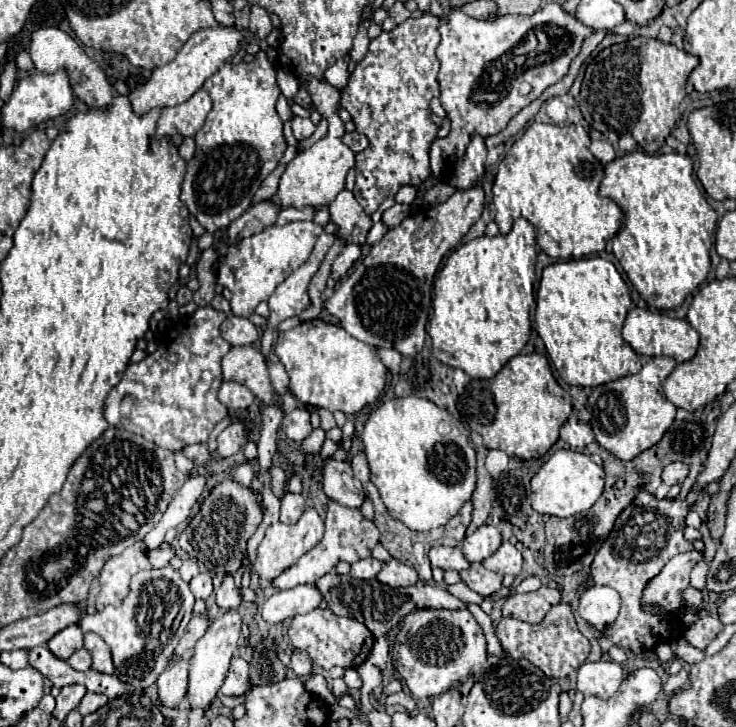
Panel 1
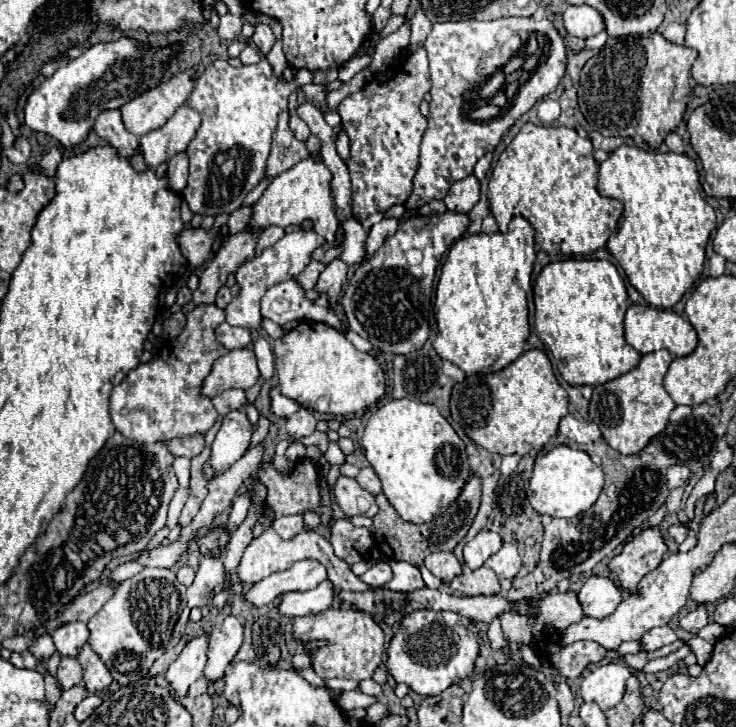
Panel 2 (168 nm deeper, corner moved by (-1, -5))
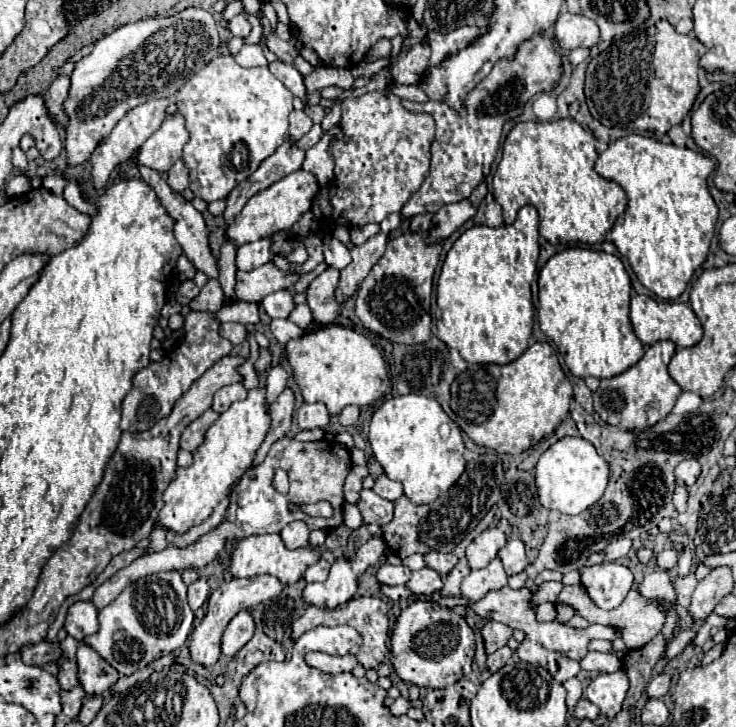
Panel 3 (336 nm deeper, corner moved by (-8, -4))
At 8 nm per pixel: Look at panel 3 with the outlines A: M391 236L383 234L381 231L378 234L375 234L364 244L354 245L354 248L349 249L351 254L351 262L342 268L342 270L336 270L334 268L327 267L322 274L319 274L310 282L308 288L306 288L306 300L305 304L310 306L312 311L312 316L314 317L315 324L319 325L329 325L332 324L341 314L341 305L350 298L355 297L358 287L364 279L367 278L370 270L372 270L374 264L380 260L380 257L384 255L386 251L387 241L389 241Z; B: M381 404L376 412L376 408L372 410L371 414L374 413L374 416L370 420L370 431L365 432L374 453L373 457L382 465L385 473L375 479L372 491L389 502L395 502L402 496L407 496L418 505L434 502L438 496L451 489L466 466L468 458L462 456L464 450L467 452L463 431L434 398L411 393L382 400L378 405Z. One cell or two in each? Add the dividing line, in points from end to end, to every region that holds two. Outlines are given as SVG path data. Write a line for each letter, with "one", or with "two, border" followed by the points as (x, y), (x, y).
A: two, border (339, 270), (339, 276), (334, 289), (334, 298), (341, 304)
B: two, border (385, 472), (391, 479), (397, 480), (402, 485), (403, 495)

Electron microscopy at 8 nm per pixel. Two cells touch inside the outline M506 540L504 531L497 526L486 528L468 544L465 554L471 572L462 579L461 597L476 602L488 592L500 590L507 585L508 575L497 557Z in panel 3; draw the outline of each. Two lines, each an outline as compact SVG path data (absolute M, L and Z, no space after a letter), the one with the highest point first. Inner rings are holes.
M499 526L486 528L481 534L478 534L468 544L465 551L471 571L486 568L490 561L497 557L500 549L506 544L506 540L506 535Z
M496 557L490 561L486 568L481 570L473 570L462 579L461 583L461 597L467 598L471 602L481 600L493 590L500 590L506 586L508 582L508 575L503 568L502 561Z

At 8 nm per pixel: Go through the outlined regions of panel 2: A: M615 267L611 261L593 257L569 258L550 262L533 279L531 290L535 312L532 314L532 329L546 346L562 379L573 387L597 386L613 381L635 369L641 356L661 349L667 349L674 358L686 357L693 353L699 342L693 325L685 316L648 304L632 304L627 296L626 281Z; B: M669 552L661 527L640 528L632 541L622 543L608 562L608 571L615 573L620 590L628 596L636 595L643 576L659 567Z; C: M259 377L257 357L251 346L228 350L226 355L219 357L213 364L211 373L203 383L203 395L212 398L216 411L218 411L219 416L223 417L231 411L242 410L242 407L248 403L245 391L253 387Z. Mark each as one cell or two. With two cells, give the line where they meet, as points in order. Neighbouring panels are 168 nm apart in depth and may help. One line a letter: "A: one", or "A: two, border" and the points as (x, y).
A: two, border (631, 303), (624, 314), (623, 336), (626, 342), (641, 355)
B: one
C: two, border (245, 390), (243, 388), (227, 388), (211, 397)

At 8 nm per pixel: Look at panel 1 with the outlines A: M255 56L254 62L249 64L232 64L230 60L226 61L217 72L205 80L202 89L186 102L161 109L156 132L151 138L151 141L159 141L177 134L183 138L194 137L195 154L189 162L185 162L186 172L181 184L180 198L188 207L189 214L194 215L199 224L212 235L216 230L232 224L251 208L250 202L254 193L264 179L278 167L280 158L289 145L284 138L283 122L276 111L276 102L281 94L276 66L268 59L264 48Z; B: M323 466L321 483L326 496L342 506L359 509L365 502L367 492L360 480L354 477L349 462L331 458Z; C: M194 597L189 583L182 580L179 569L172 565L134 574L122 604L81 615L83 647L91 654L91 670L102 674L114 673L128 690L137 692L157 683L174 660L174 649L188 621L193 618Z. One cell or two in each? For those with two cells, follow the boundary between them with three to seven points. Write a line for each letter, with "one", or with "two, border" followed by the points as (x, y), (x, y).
A: two, border (202, 89), (211, 99), (211, 108), (203, 124), (192, 136)
B: one
C: two, border (84, 633), (95, 633), (109, 647), (114, 672)

